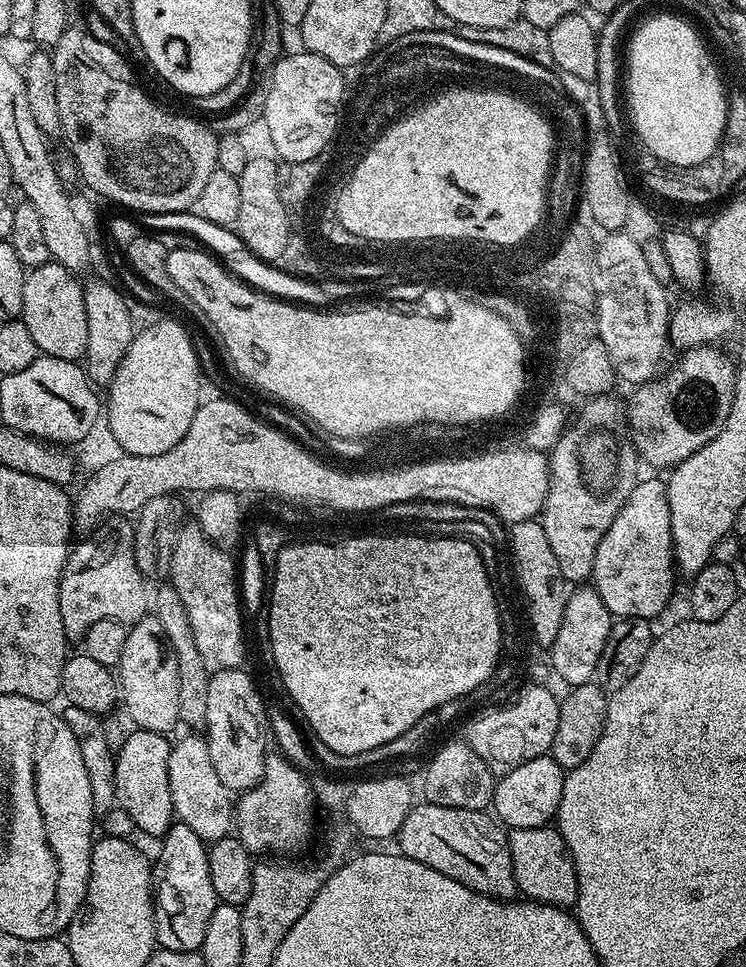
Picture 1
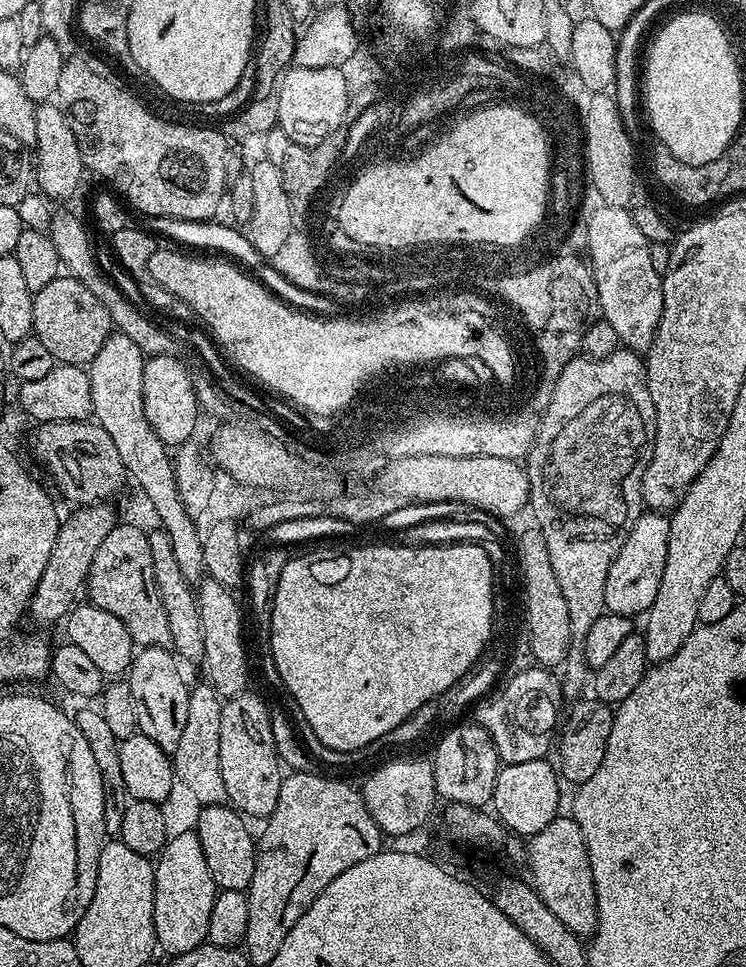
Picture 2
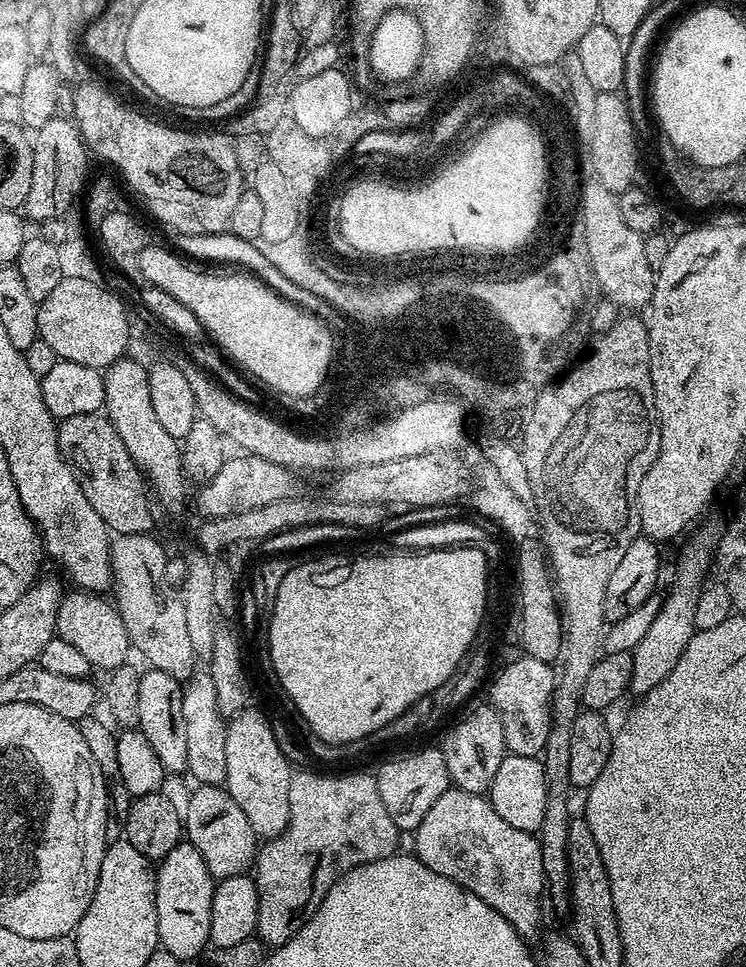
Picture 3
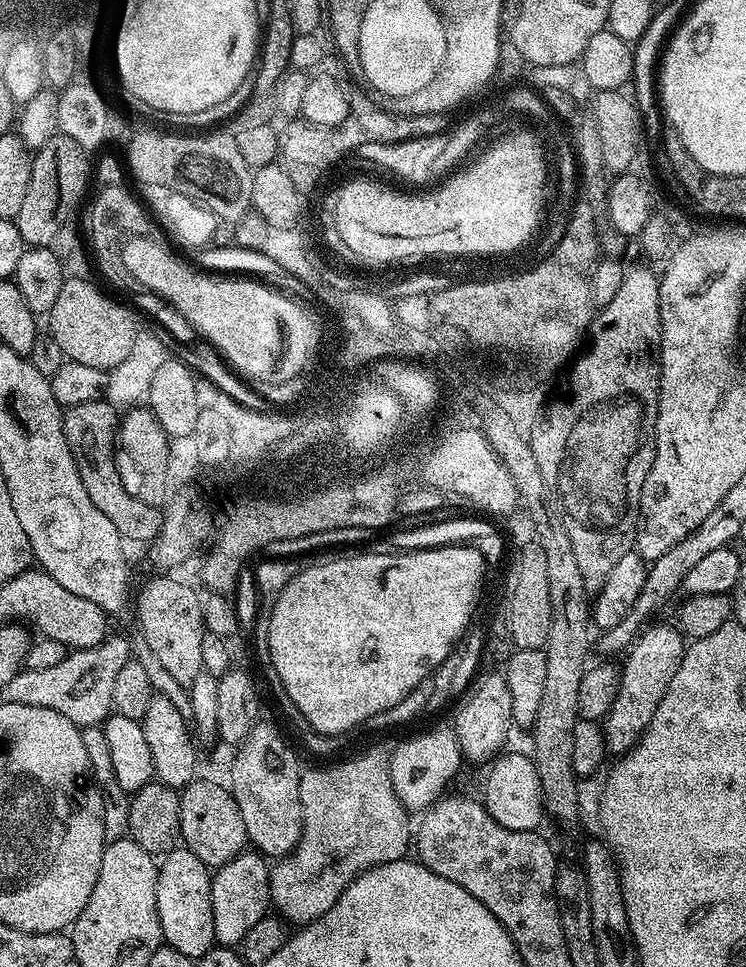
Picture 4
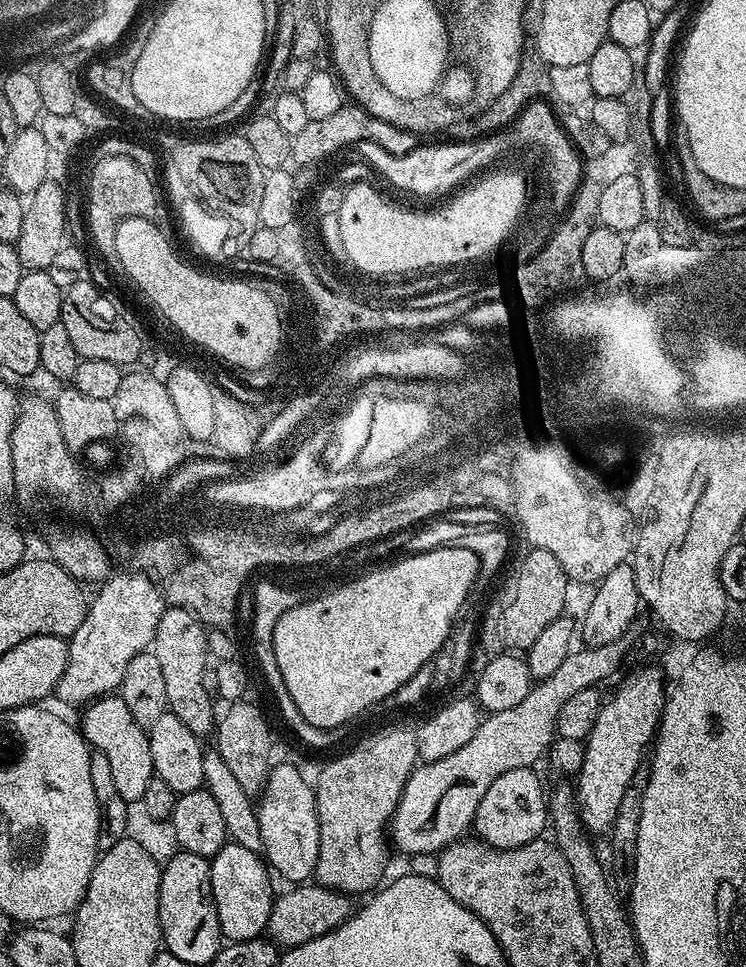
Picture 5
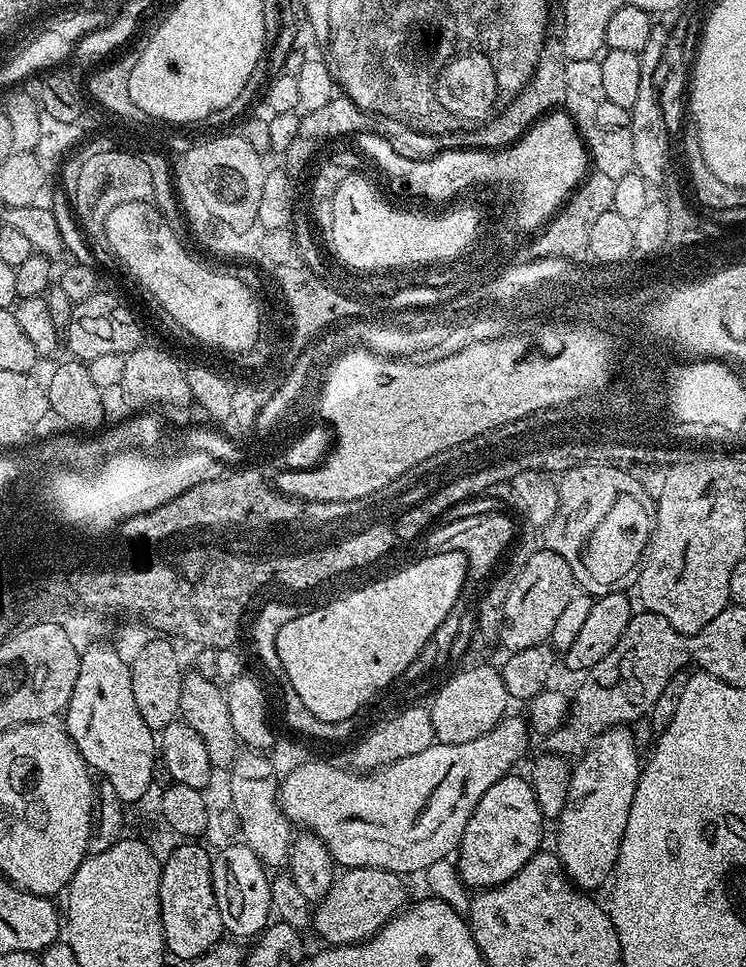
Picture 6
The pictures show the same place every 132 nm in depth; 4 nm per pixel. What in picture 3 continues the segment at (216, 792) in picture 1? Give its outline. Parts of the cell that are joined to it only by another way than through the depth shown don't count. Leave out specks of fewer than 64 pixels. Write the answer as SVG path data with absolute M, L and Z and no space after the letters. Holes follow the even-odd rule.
M193 671L182 686L182 714L186 722L187 773L201 784L223 785L226 776L226 734L227 721L218 710L217 694L211 671Z

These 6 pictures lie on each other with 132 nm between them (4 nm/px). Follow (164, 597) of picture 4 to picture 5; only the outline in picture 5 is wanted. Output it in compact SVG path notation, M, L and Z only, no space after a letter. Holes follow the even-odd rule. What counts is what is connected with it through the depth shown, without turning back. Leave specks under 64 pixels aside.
M165 607L162 618L156 627L154 651L159 664L162 666L162 674L166 681L168 711L174 713L178 718L182 718L182 722L186 722L186 726L197 738L211 737L218 723L218 708L216 712L215 706L212 705L213 693L208 692L204 683L202 683L202 672L210 664L210 658L208 658L208 656L210 657L208 632L205 625L201 624L195 614L186 608Z

